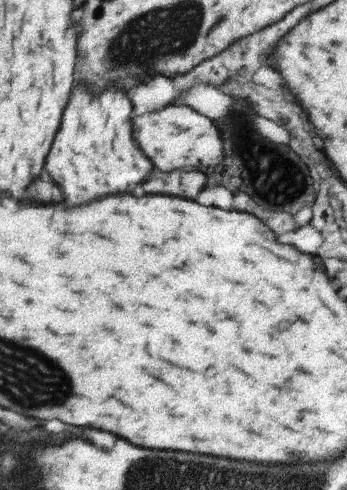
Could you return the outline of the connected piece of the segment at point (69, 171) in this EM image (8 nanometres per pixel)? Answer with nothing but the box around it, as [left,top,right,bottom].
[46,83,152,206]

